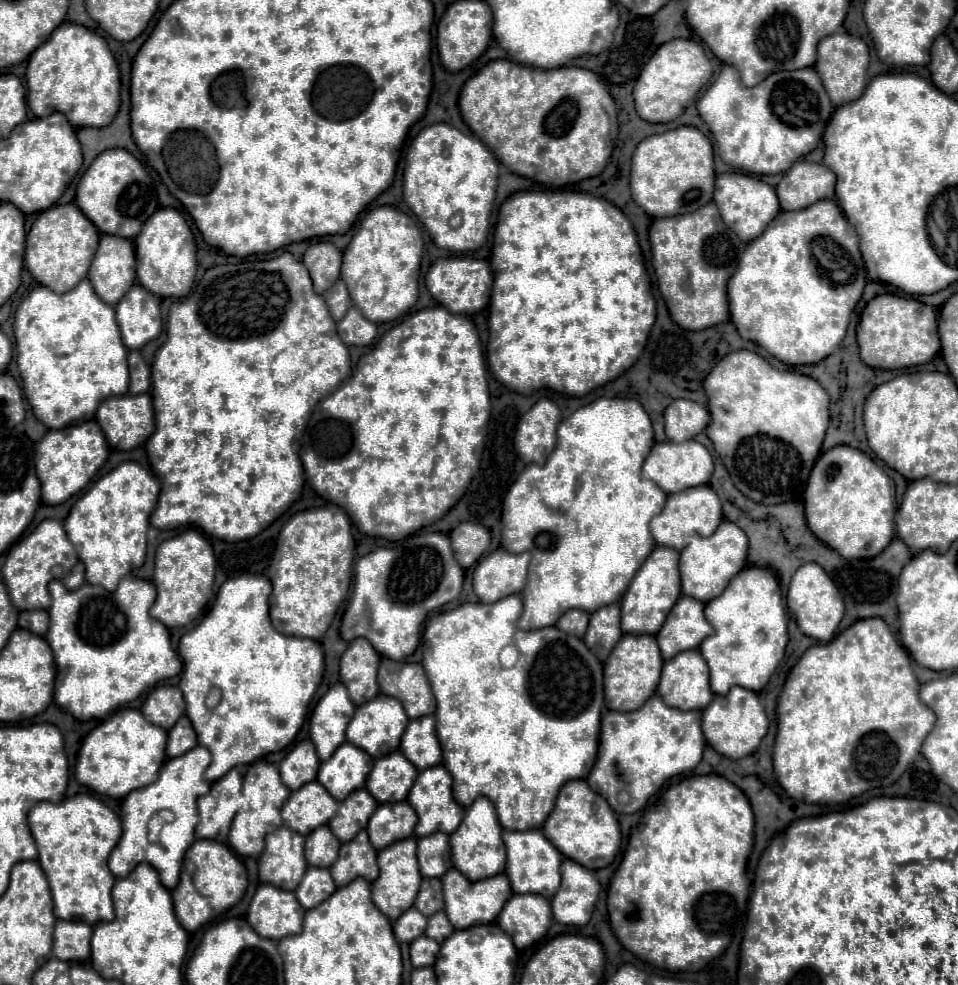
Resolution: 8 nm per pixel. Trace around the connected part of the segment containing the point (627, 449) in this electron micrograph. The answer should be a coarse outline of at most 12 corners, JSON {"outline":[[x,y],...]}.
{"outline":[[598,398],[502,506],[522,630],[620,602],[666,492],[654,428]]}

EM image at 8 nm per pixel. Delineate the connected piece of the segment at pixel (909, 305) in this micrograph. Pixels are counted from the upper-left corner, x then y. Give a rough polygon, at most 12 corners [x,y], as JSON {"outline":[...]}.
{"outline":[[872,298],[858,324],[860,358],[898,370],[940,352],[936,310]]}

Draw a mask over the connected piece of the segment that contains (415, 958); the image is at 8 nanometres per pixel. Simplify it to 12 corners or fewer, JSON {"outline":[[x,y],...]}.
{"outline":[[428,936],[410,944],[414,968],[434,966],[440,944]]}

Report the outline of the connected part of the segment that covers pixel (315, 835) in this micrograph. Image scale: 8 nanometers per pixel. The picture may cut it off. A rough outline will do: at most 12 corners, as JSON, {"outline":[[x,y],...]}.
{"outline":[[328,826],[306,836],[310,866],[328,868],[338,858],[340,840]]}

